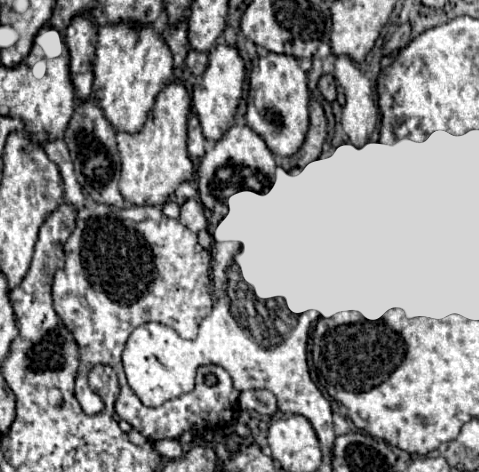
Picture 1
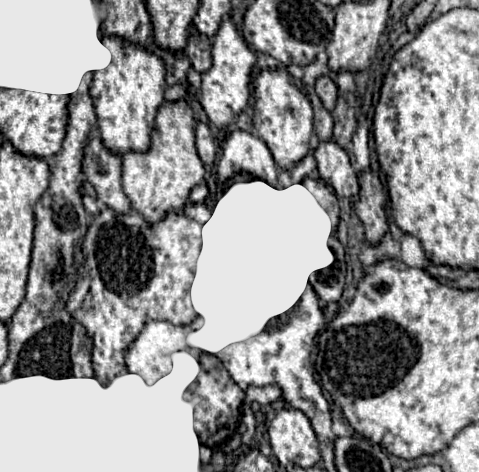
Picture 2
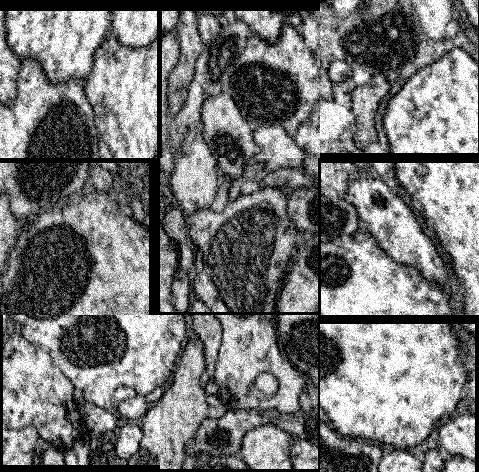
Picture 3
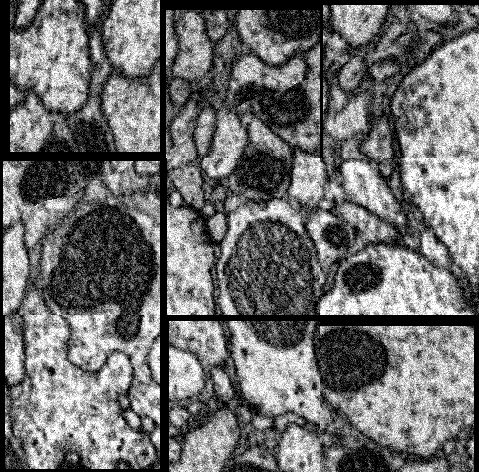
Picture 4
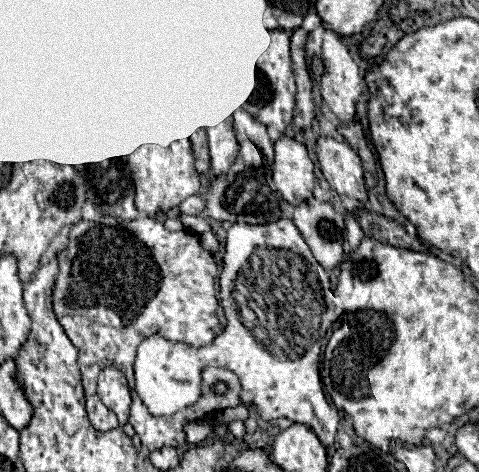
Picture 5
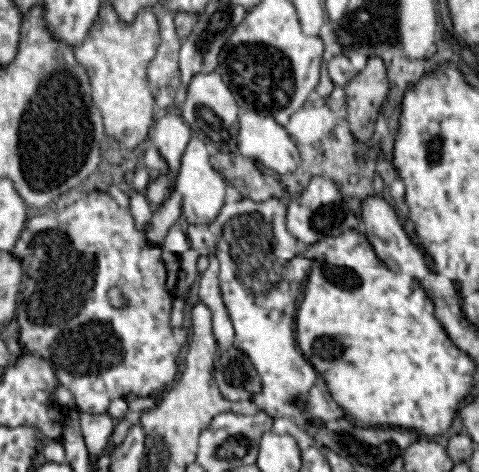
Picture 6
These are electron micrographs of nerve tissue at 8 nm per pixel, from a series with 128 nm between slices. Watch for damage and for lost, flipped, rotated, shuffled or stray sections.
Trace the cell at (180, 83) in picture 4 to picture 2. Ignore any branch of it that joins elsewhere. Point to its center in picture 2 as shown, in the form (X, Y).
(198, 47)

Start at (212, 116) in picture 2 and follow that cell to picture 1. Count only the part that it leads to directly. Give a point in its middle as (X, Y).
(217, 96)

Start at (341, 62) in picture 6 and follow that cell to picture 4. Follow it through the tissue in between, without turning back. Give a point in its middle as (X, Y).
(353, 72)

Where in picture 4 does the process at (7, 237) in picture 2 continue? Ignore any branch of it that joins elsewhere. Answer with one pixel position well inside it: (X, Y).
(21, 177)

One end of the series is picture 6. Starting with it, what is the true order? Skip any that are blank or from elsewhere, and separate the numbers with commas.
6, 3, 4, 5, 1, 2

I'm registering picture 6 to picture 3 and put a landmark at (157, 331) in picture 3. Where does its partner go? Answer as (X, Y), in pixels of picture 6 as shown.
(161, 331)

